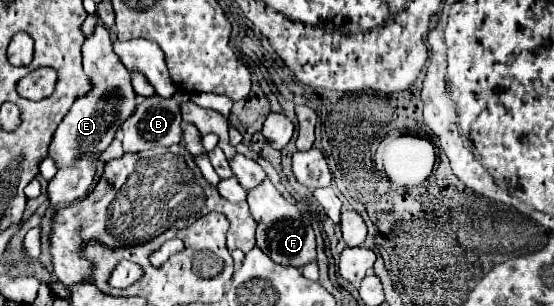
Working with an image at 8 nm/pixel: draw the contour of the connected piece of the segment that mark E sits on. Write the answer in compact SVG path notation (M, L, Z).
M98 22L92 36L86 38L82 44L82 56L84 72L92 80L92 92L74 102L48 148L49 157L58 166L58 174L48 184L50 204L72 204L88 194L94 184L98 154L112 142L114 132L136 108L136 94L130 84L130 74L114 54L108 28L104 24Z

